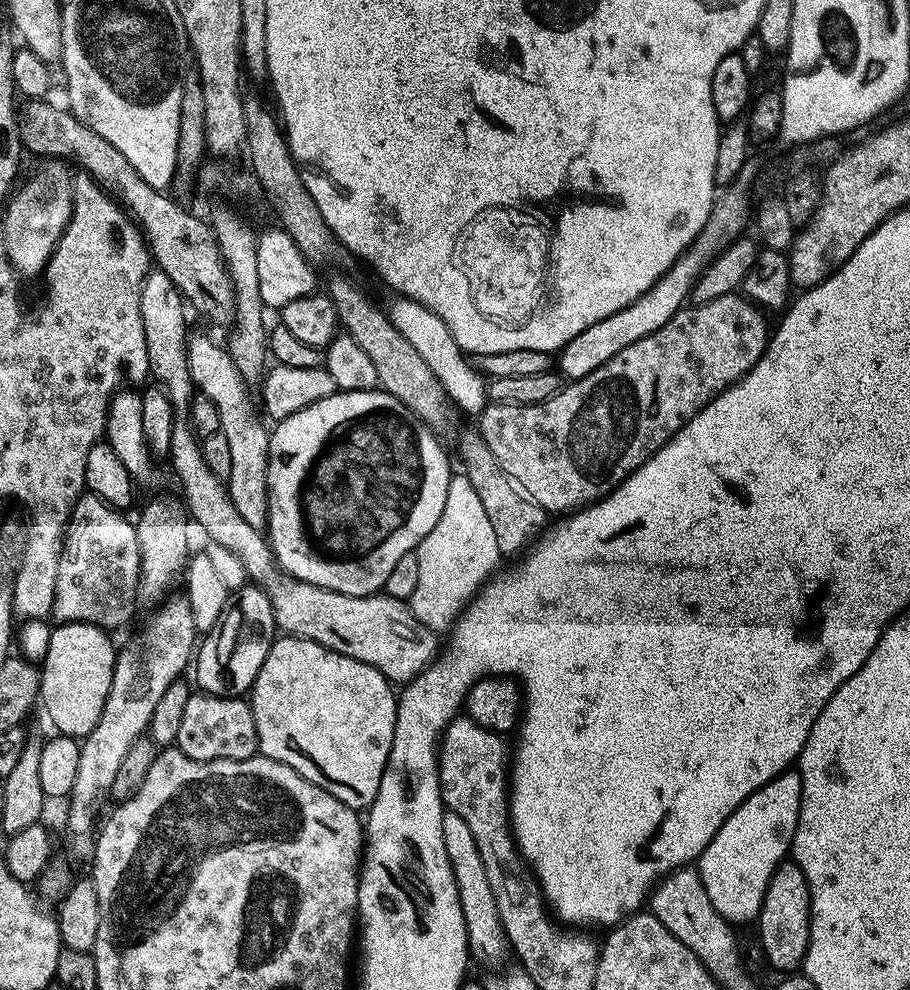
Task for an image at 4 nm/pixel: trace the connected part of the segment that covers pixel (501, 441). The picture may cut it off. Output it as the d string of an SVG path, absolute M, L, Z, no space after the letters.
M744 294L723 296L714 298L705 304L685 306L657 332L650 333L640 341L634 342L633 345L626 346L620 353L614 354L604 365L598 366L596 370L586 374L580 380L565 383L559 392L554 393L543 404L489 403L484 411L479 413L478 431L484 435L486 446L490 446L490 450L494 450L494 458L498 458L500 467L506 470L506 474L510 478L514 478L523 486L526 494L530 494L530 498L534 498L534 502L538 502L538 506L542 506L545 513L571 514L589 504L596 503L604 496L609 496L630 473L642 467L679 428L689 424L714 397L719 396L736 381L741 380L760 361L760 356L768 347L770 339L770 324L768 328L763 315L765 316L765 313Z

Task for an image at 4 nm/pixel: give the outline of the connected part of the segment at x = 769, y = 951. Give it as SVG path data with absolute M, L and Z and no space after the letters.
M795 862L779 864L766 886L764 901L760 907L758 925L760 924L760 948L768 959L772 968L777 968L780 974L792 974L803 965L806 958L806 950L810 942L810 922L812 921L812 899L810 898L810 886L806 882L806 874Z

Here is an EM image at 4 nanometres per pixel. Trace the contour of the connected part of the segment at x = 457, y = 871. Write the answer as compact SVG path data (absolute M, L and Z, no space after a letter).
M447 809L443 816L442 836L446 854L454 870L455 881L458 883L459 904L466 920L469 953L475 959L478 957L482 960L494 960L501 956L504 948L506 950L506 937L493 891L486 879L485 864L478 854L477 843L474 842L470 826L456 812Z

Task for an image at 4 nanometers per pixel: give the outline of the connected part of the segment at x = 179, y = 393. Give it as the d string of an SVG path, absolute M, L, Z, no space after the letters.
M159 270L149 271L140 287L140 313L142 326L146 334L146 350L148 351L148 367L151 375L156 375L159 387L168 401L172 403L173 413L180 414L188 408L192 400L194 385L188 369L188 316L184 313L186 301L184 295L174 286L172 279Z

